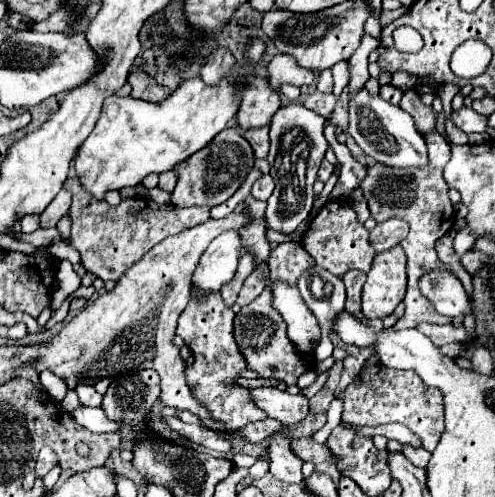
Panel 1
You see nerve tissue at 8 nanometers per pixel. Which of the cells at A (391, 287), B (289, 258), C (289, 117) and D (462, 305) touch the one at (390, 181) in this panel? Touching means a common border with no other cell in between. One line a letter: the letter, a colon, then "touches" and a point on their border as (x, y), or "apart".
A: touches (406, 270)
B: apart
C: apart
D: touches (428, 298)

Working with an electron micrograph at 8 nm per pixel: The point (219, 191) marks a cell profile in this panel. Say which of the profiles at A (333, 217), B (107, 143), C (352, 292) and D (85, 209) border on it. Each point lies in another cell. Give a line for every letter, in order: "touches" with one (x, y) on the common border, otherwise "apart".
A: apart
B: touches (204, 146)
C: apart
D: touches (190, 206)

